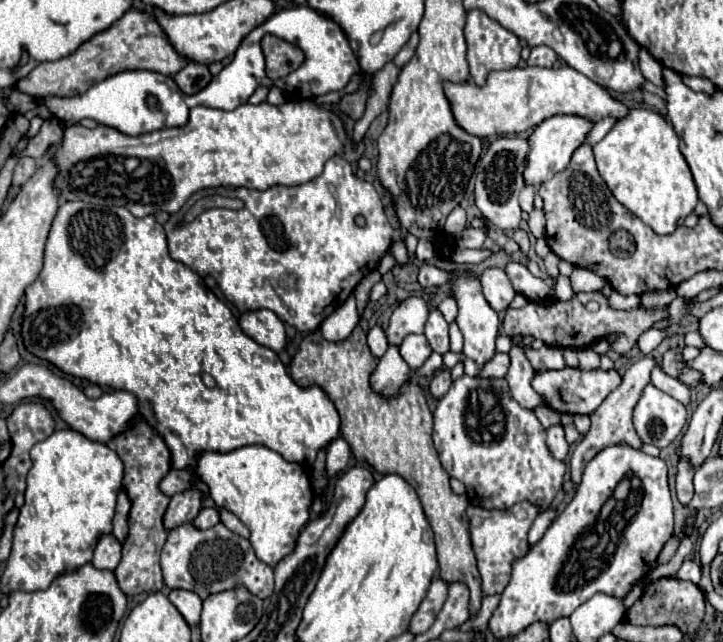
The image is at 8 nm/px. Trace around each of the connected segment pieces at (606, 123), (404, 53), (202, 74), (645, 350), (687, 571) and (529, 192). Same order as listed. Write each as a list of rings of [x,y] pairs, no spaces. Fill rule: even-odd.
[[[603,118],[601,122],[597,122],[589,132],[587,132],[587,136],[585,136],[585,142],[587,144],[597,144],[611,128],[613,128],[613,124],[615,124],[615,120],[613,118]]]
[[[413,32],[413,36],[409,38],[409,42],[407,42],[407,44],[401,48],[401,52],[393,58],[393,64],[395,64],[395,66],[399,66],[399,68],[403,68],[403,66],[413,58],[417,44],[419,44],[419,34],[417,34],[417,32]]]
[[[189,62],[185,64],[175,76],[175,84],[181,88],[181,92],[185,94],[197,94],[199,90],[203,90],[209,82],[211,82],[211,72],[205,64],[197,64],[197,62]]]
[[[647,330],[647,332],[643,332],[641,336],[639,336],[639,348],[641,348],[641,354],[651,354],[651,350],[655,350],[659,344],[661,344],[661,340],[665,338],[665,332],[663,330]]]
[[[685,560],[683,566],[681,566],[681,570],[677,572],[677,578],[681,578],[681,580],[691,580],[693,584],[699,584],[701,570],[699,570],[697,562],[693,562],[693,560]]]
[[[525,186],[519,194],[519,204],[521,204],[521,210],[523,212],[531,212],[533,210],[533,196],[535,196],[535,190],[533,186]]]

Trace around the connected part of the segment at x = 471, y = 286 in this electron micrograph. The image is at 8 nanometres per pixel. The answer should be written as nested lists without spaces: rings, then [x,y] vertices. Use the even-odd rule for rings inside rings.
[[[461,272],[453,280],[453,298],[457,300],[459,314],[457,314],[457,324],[461,328],[461,334],[465,338],[463,354],[471,358],[477,366],[487,364],[495,356],[495,338],[499,330],[499,316],[497,312],[487,304],[483,292],[481,292],[481,282],[471,274],[471,272]]]

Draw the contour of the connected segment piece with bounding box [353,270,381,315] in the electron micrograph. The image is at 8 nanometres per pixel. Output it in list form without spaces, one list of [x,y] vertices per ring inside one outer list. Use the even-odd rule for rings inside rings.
[[[373,270],[369,276],[365,276],[363,280],[361,280],[361,284],[358,284],[354,291],[354,296],[356,299],[357,310],[359,315],[362,315],[366,305],[369,302],[369,292],[371,292],[371,286],[375,284],[375,282],[379,282],[381,280],[381,274],[379,274],[379,270]]]

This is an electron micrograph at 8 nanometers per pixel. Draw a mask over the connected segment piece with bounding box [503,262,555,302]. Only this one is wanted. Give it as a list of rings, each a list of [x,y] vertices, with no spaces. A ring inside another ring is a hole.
[[[509,262],[503,270],[505,270],[507,278],[511,280],[515,292],[521,294],[521,296],[525,296],[527,300],[531,300],[531,302],[543,302],[543,300],[555,298],[553,288],[551,288],[547,282],[543,282],[541,278],[533,276],[533,274],[527,270],[525,264]]]

